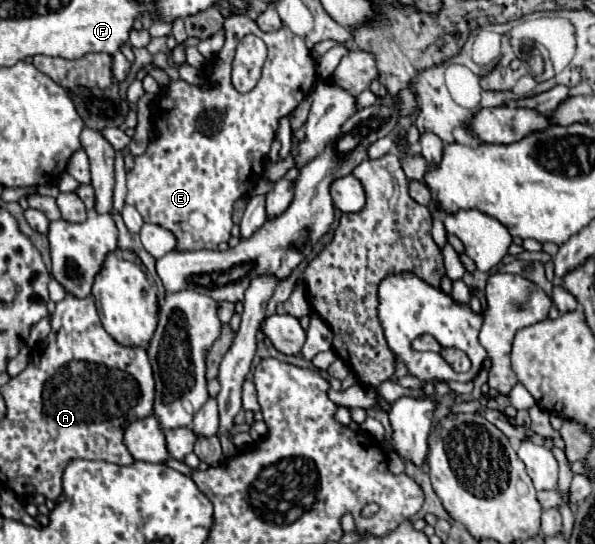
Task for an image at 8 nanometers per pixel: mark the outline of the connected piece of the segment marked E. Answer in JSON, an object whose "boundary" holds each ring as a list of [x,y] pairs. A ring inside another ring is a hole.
{"boundary":[[[230,16],[226,20],[226,44],[214,58],[212,70],[206,74],[204,86],[190,86],[184,80],[172,80],[168,94],[156,100],[160,106],[154,112],[154,130],[156,136],[148,144],[148,150],[134,158],[134,168],[128,172],[128,196],[126,204],[134,206],[144,222],[158,224],[178,238],[176,250],[218,250],[220,242],[230,240],[232,232],[232,206],[234,200],[244,196],[262,176],[264,162],[268,160],[270,146],[276,138],[278,118],[292,114],[292,110],[310,94],[316,82],[316,64],[312,50],[306,40],[296,36],[292,30],[282,28],[276,32],[262,32],[256,22],[246,16]],[[246,34],[260,34],[264,44],[268,46],[268,58],[262,68],[262,78],[256,88],[246,94],[236,92],[232,86],[232,60],[234,46],[238,46],[238,38]]]}

